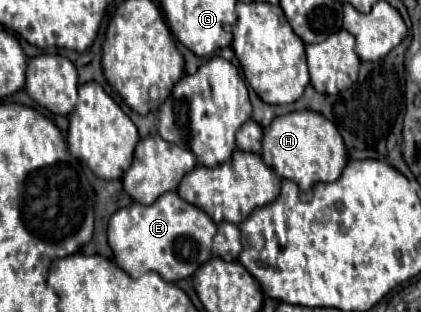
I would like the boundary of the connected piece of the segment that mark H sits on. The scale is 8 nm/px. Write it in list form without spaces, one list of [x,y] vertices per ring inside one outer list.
[[[293,111],[277,117],[263,137],[261,157],[281,179],[295,181],[303,191],[317,183],[335,181],[347,165],[347,151],[337,127],[315,111]]]

